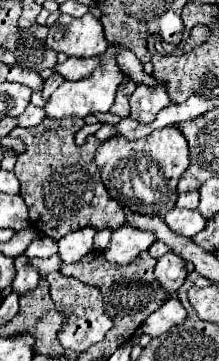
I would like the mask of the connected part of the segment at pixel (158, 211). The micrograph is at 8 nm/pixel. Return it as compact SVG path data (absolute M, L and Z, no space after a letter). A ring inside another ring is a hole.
M175 126L155 130L147 138L133 142L113 136L99 146L95 162L101 170L101 180L107 192L113 194L123 208L149 216L165 216L171 208L175 208L177 182L189 166L187 140Z

